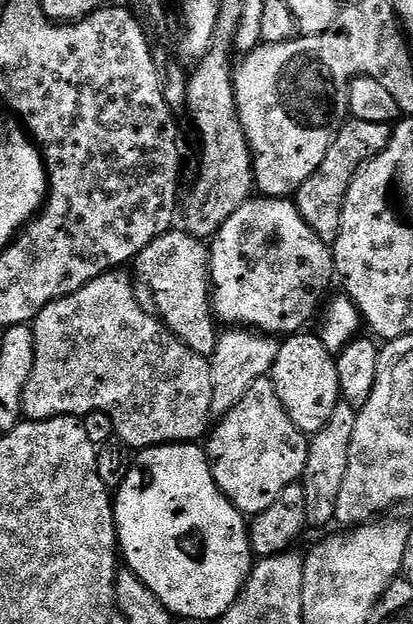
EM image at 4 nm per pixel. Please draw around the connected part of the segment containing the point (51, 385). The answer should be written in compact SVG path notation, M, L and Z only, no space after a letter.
M123 269L106 271L104 275L99 275L93 281L89 281L89 285L77 289L77 293L69 293L49 305L45 305L45 309L39 311L39 315L34 319L31 327L35 356L33 357L33 371L29 373L29 381L25 385L23 393L23 419L36 423L62 415L82 417L94 411L100 411L113 421L113 429L118 439L132 449L163 447L167 443L193 443L202 440L209 431L207 419L209 420L211 415L211 394L213 393L213 375L208 356L193 353L193 349L189 349L172 331L164 328L158 315L139 304L139 299L135 296L136 284L133 282L132 276L128 272L127 276L125 272L126 270Z

